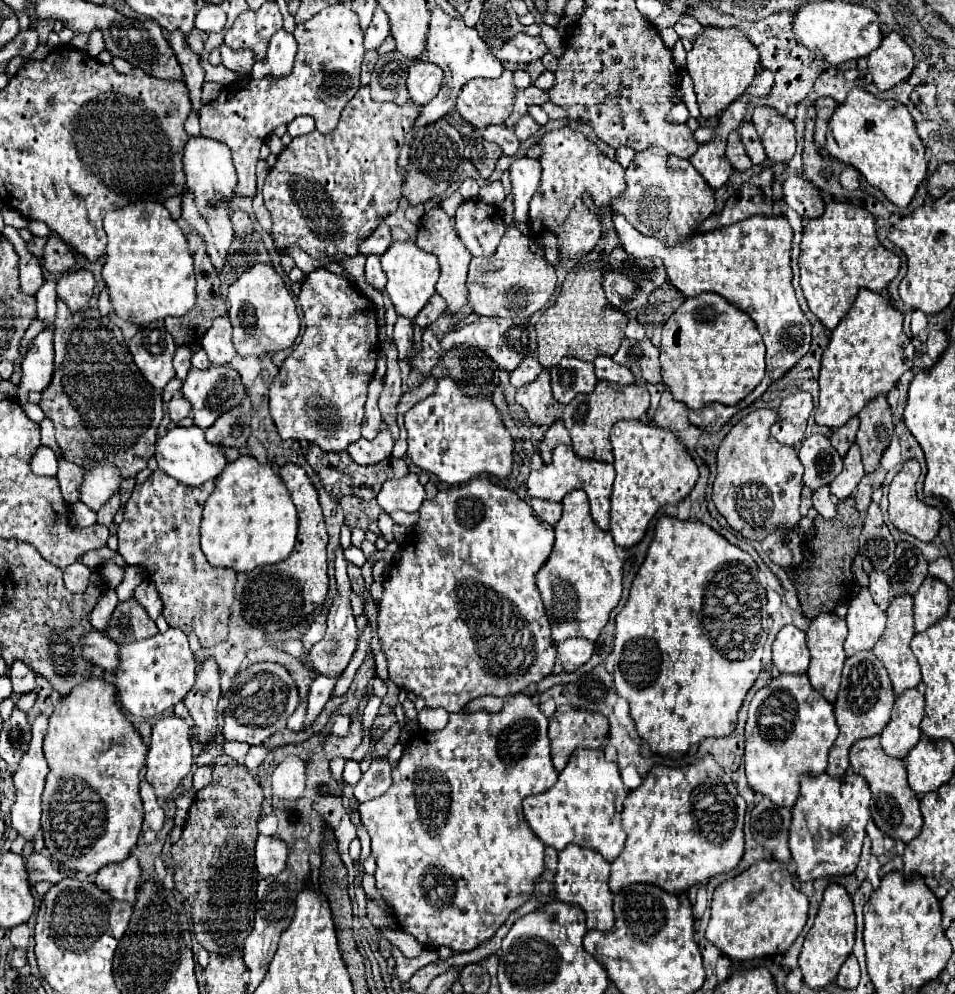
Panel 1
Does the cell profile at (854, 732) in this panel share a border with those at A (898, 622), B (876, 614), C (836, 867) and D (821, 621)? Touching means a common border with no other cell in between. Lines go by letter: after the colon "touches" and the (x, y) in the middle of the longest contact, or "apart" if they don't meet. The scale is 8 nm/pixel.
A: touches (886, 671)
B: touches (859, 651)
C: touches (836, 776)
D: touches (840, 680)

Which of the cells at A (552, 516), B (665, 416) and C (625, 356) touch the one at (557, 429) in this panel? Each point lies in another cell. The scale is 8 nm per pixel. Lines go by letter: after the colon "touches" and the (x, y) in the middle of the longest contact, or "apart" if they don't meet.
A: apart
B: apart
C: apart

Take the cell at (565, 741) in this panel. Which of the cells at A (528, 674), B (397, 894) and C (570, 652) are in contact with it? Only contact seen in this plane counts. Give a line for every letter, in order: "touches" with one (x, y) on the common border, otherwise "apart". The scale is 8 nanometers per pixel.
A: apart
B: touches (550, 747)
C: apart

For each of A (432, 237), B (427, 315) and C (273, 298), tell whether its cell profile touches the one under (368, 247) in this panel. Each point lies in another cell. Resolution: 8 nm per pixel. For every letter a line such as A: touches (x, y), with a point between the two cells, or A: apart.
A: apart
B: apart
C: apart

